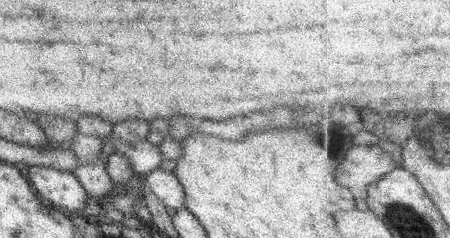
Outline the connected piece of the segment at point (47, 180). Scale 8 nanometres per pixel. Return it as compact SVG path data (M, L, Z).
M38 162L30 166L29 181L31 181L33 189L35 189L41 197L49 199L49 204L52 207L63 211L66 209L69 211L81 211L81 209L85 209L88 193L71 171L60 171L50 166L41 166Z

